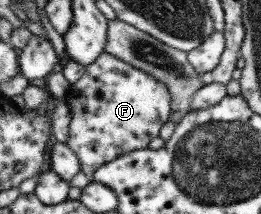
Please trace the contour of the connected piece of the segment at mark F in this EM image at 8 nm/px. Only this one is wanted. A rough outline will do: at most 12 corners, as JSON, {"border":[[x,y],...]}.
{"border":[[108,52],[65,98],[92,176],[148,148],[173,96]]}

